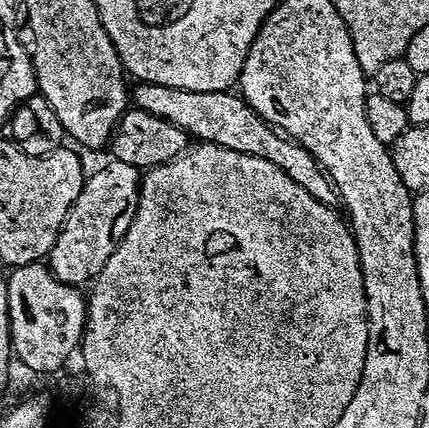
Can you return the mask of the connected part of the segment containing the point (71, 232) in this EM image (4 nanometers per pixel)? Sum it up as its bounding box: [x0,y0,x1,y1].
[47,159,141,287]

